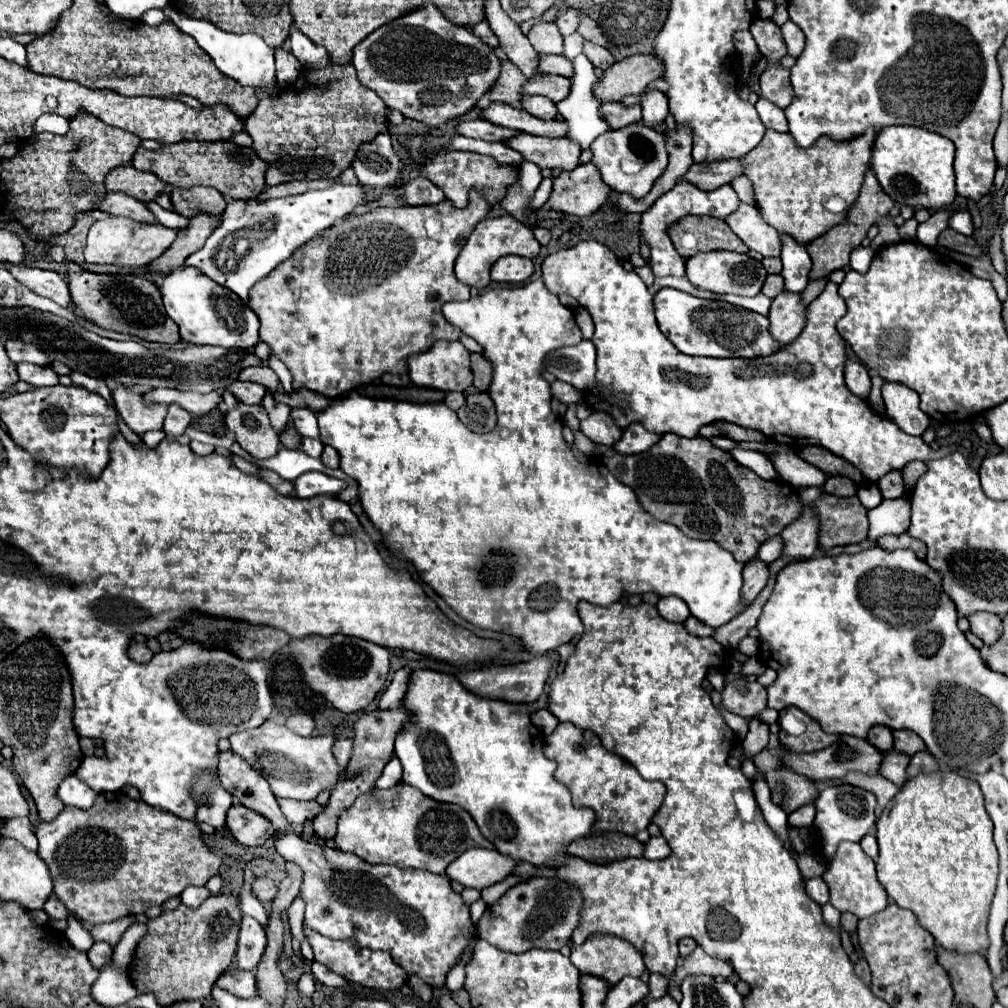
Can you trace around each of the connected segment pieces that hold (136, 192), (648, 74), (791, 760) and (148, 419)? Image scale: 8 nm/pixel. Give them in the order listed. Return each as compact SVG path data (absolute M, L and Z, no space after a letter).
M121 166L109 172L107 176L107 190L109 192L123 192L127 196L133 196L139 202L153 202L159 194L169 192L169 184L163 184L157 176L139 172L133 166Z
M635 54L605 70L595 94L603 102L621 100L627 94L643 94L647 84L663 76L663 62L651 54Z
M841 736L841 740L837 740L835 744L823 748L819 752L793 754L791 750L785 750L781 760L793 772L799 772L803 776L811 776L811 780L815 780L815 782L825 782L825 780L841 780L851 770L857 770L857 772L863 772L863 774L869 774L869 776L879 774L883 754L873 744L869 744L867 740L861 740L861 738L855 738L855 736Z
M119 386L111 392L113 400L115 400L115 408L121 414L121 418L125 420L125 424L135 432L135 434L143 434L147 430L161 430L163 428L163 420L167 414L167 406L165 404L147 404L143 400L143 394L133 392L127 386Z

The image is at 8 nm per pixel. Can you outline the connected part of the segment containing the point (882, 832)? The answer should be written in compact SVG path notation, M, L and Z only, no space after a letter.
M955 772L919 774L905 782L901 792L877 820L877 878L901 908L911 910L919 924L933 934L945 950L975 954L989 948L987 916L997 884L997 848L993 842L993 822L985 810L979 784Z

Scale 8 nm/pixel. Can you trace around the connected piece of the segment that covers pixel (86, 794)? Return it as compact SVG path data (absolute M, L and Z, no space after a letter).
M75 774L67 776L59 786L59 798L65 806L77 806L77 808L91 808L97 792L91 790L83 780L79 780Z

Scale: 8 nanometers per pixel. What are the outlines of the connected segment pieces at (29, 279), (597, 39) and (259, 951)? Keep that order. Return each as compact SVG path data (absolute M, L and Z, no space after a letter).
M5 264L19 282L23 282L27 288L31 288L35 294L51 298L53 302L57 302L63 308L75 310L73 308L73 300L69 294L69 284L67 280L57 274L57 272L49 272L49 270L41 270L41 268L29 268L23 264Z
M579 10L579 12L581 12L581 24L579 24L577 32L579 32L585 40L589 40L589 42L593 42L593 44L599 44L599 46L611 48L611 46L607 44L607 38L605 38L605 36L603 36L603 32L599 30L597 22L595 22L595 20L591 20L583 10Z
M243 916L239 932L239 948L237 948L237 966L243 970L255 970L265 952L265 946L267 946L267 936L263 926L257 920Z

